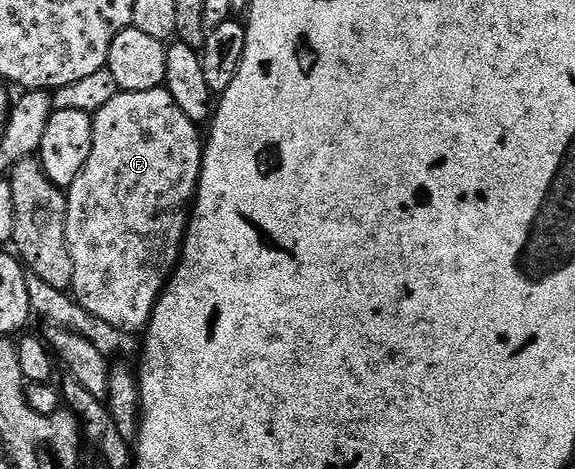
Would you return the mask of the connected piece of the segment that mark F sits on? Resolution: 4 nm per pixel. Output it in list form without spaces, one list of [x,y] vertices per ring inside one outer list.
[[[152,89],[138,93],[118,92],[103,108],[93,114],[93,146],[91,155],[83,167],[83,171],[75,179],[75,183],[67,190],[69,210],[67,211],[67,243],[71,251],[71,259],[75,263],[72,296],[78,305],[82,305],[91,315],[99,315],[99,319],[111,323],[126,331],[144,331],[149,328],[149,320],[157,306],[157,300],[165,292],[178,261],[181,260],[181,250],[185,244],[185,230],[191,220],[191,206],[194,204],[197,190],[201,184],[201,158],[203,156],[203,133],[199,130],[198,122],[187,119],[175,103],[168,89]]]

